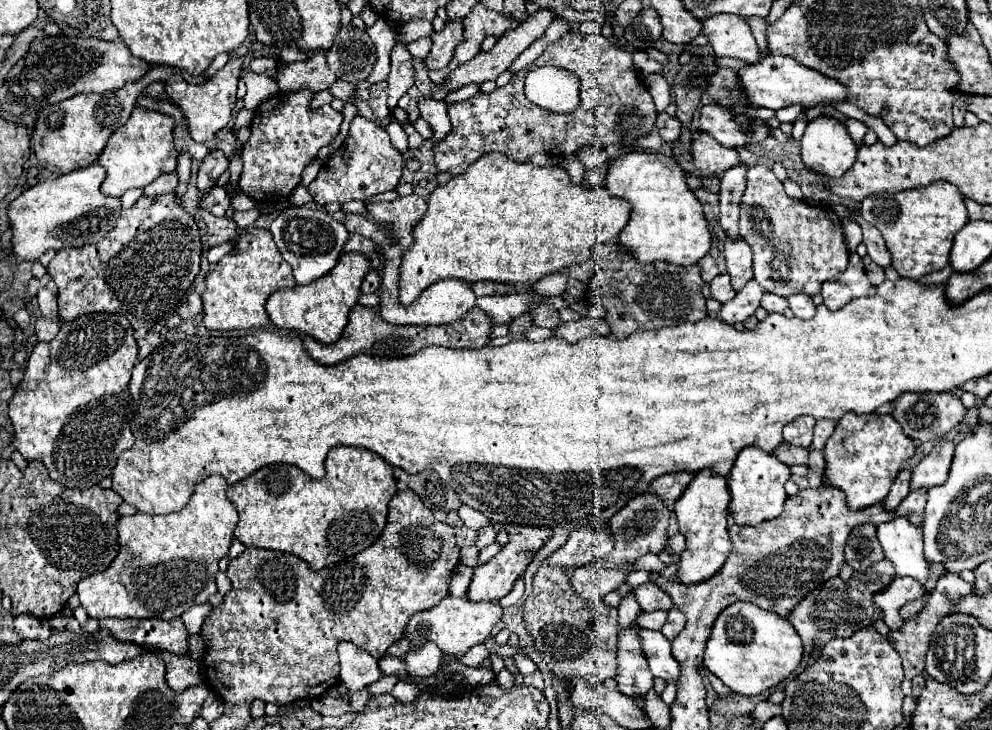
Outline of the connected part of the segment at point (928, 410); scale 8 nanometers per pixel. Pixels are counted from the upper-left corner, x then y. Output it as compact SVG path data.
M905 392L905 396L899 396L899 400L893 400L893 412L891 416L901 424L903 432L911 438L911 440L919 440L919 442L927 442L927 440L939 440L943 438L951 428L955 428L963 416L965 416L965 408L959 400L957 394L953 392Z

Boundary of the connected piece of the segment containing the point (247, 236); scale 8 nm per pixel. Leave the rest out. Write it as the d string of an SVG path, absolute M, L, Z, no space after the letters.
M249 230L235 242L229 258L219 262L219 270L213 270L203 292L203 324L209 330L249 330L269 324L265 310L267 298L277 290L295 288L295 280L289 264L273 244L269 230Z

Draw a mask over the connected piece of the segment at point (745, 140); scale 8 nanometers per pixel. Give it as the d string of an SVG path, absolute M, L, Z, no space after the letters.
M719 104L703 106L699 112L699 130L709 132L721 146L737 148L737 146L749 146L749 144L761 144L771 130L765 126L761 118L757 118L757 132L753 136L745 136L737 124L733 124L733 112L725 112Z

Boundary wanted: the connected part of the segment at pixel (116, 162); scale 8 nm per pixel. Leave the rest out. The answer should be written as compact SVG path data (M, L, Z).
M135 106L133 116L125 128L119 128L109 136L105 152L101 152L99 164L107 168L107 178L101 184L101 192L107 196L123 196L129 188L145 188L157 176L173 172L177 168L177 148L173 142L173 118Z

